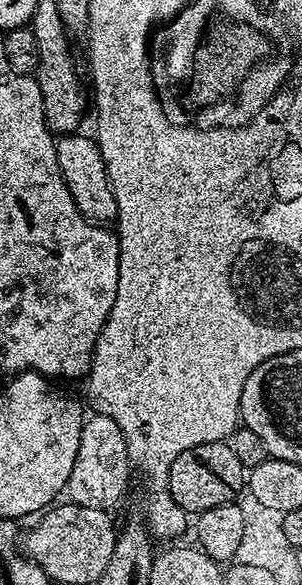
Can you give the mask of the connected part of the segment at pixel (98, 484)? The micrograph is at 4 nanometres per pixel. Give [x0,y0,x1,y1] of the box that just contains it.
[66,413,131,511]

